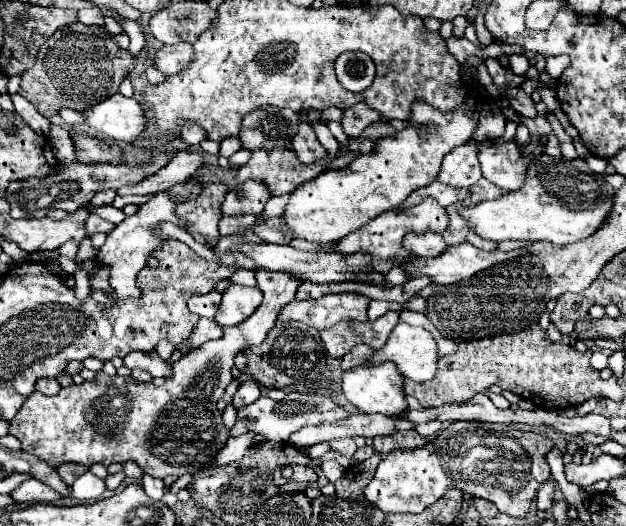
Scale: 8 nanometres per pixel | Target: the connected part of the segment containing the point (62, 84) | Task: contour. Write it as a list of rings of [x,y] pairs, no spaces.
[[[104,16],[103,19],[111,34],[104,34],[100,28],[92,28],[82,22],[56,30],[40,48],[38,64],[22,76],[18,94],[34,104],[44,118],[56,116],[62,108],[80,112],[92,108],[94,104],[116,94],[120,82],[134,70],[136,58],[132,58],[128,50],[118,48],[112,40],[112,34],[122,33],[122,28],[113,18]]]

